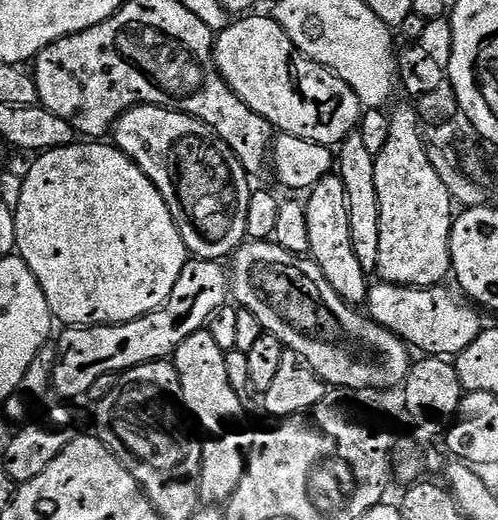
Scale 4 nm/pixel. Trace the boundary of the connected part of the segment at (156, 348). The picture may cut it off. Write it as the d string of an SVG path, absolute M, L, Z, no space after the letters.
M189 259L182 267L182 275L178 275L178 283L174 283L174 291L164 300L164 304L152 313L142 315L133 321L121 325L90 325L87 327L68 327L63 330L60 341L56 345L56 364L52 367L51 392L57 393L57 398L84 397L94 387L94 379L107 373L121 374L127 369L145 365L151 361L163 361L171 358L177 347L190 335L205 328L211 317L219 308L226 305L230 297L230 273L223 269L220 261Z

